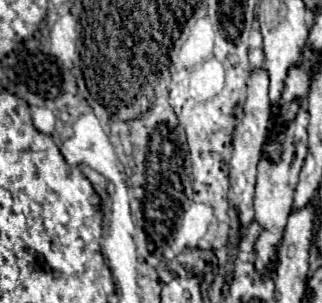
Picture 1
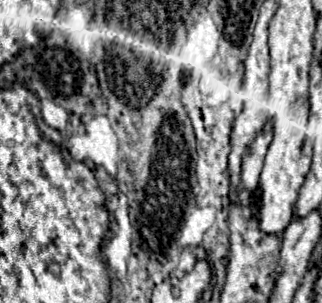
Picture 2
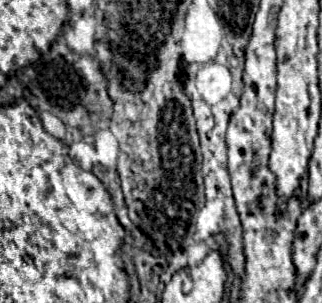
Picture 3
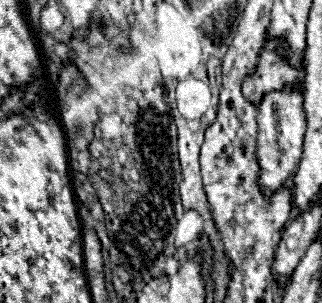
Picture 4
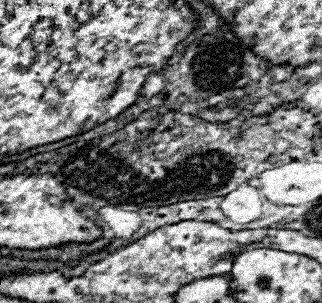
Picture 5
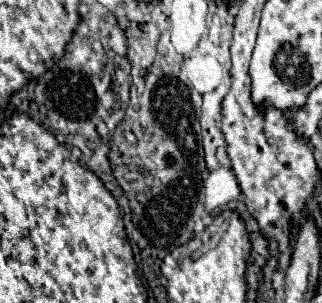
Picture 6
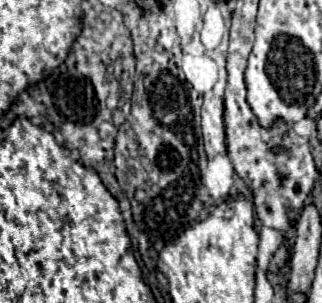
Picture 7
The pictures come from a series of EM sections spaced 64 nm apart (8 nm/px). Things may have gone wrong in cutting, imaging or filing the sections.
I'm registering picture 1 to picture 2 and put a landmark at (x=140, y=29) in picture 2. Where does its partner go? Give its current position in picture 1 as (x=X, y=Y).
(x=132, y=27)

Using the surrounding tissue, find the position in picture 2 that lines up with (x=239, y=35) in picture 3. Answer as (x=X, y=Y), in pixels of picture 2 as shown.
(x=233, y=35)

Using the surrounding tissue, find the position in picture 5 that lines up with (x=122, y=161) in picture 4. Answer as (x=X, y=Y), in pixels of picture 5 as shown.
(x=167, y=143)

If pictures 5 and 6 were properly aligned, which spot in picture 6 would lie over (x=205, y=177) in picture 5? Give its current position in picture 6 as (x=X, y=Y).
(x=178, y=111)

